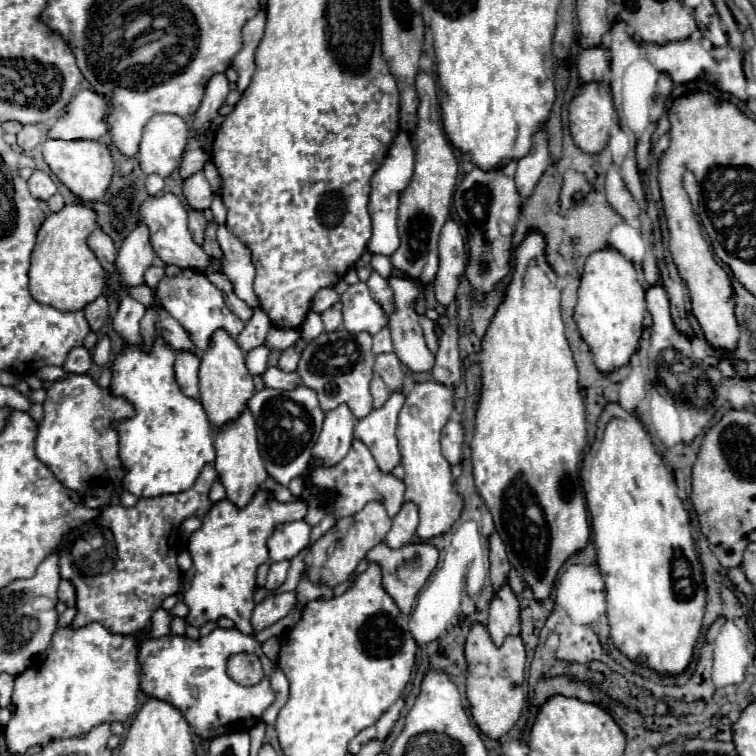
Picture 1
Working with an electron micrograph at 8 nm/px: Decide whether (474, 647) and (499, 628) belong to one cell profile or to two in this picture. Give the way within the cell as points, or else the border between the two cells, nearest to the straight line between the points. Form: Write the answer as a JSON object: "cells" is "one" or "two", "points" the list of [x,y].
{"cells":"two","points":[[486,626],[489,636],[491,637],[491,640],[495,643],[495,646],[502,646],[504,644],[504,641],[506,641],[508,637],[520,635]]}

